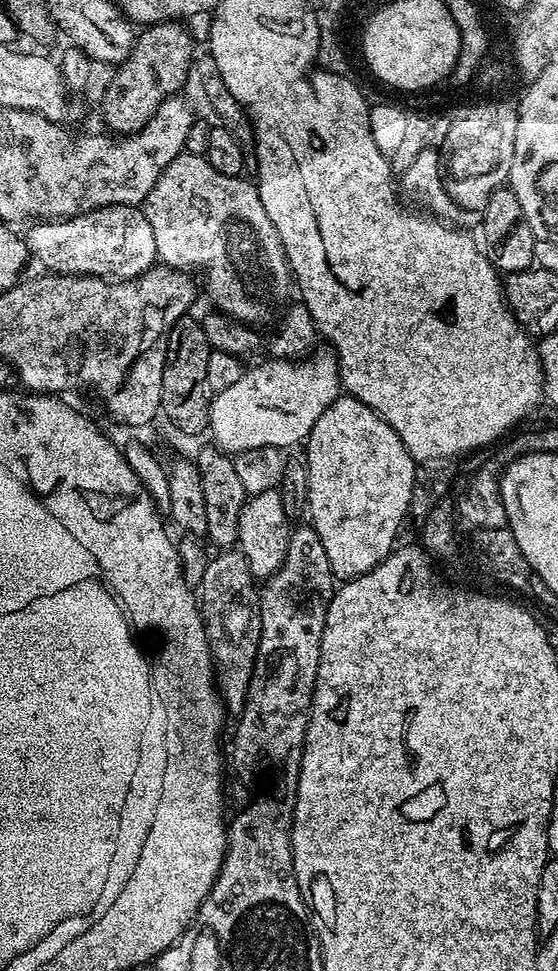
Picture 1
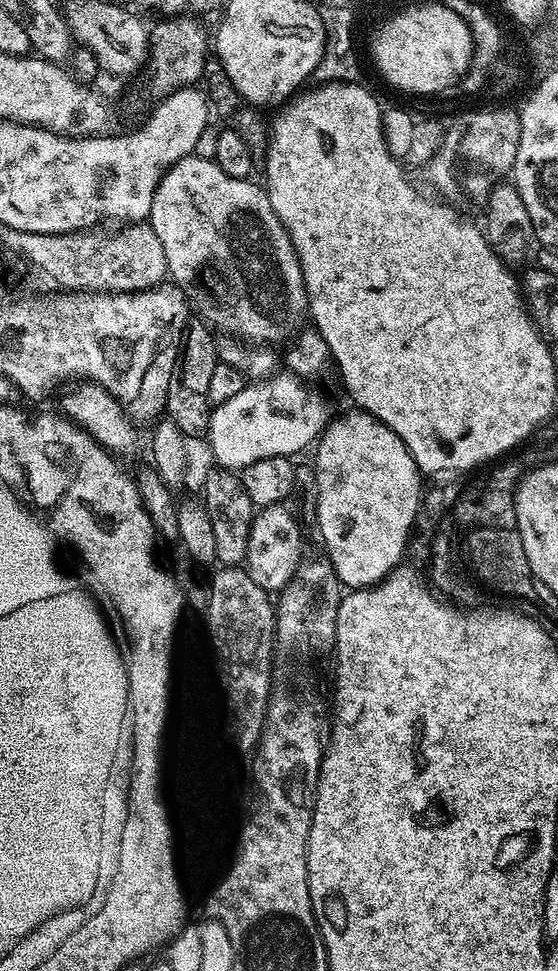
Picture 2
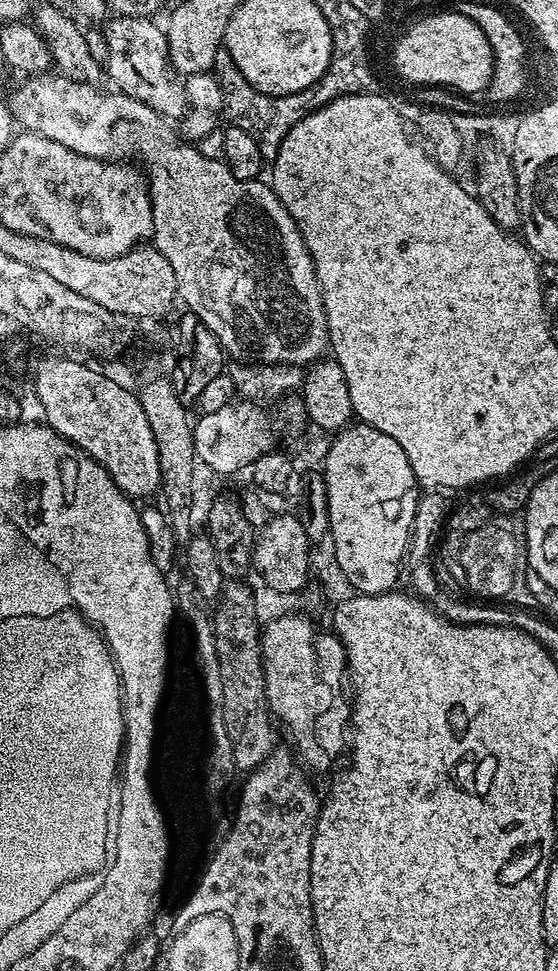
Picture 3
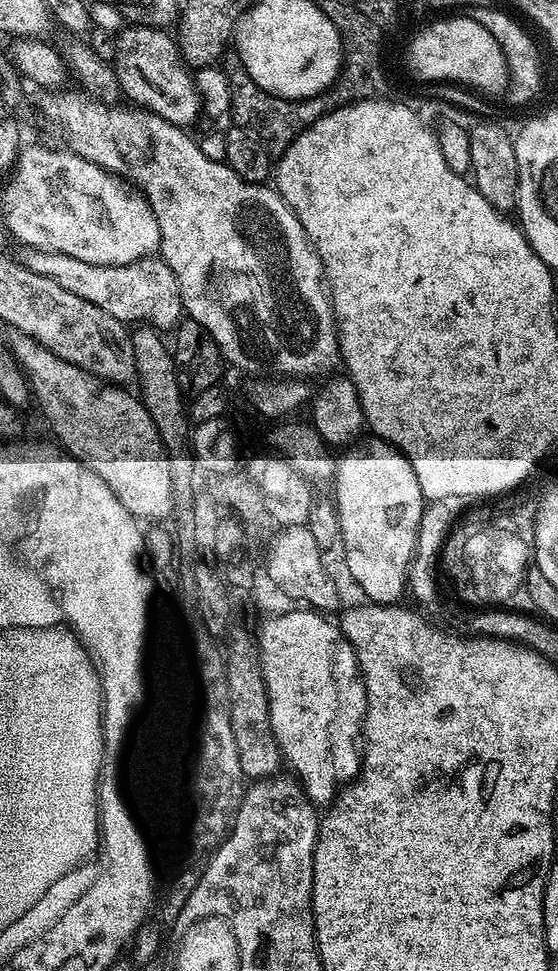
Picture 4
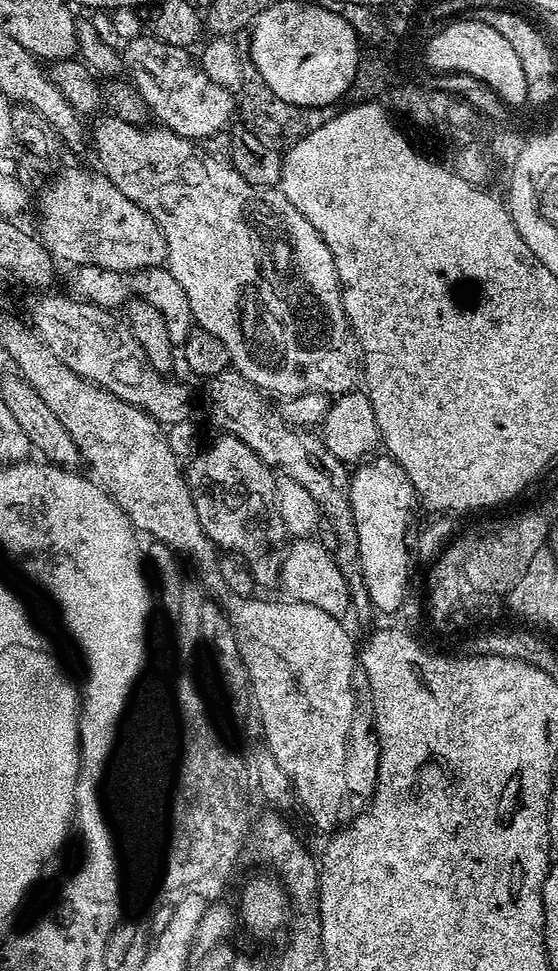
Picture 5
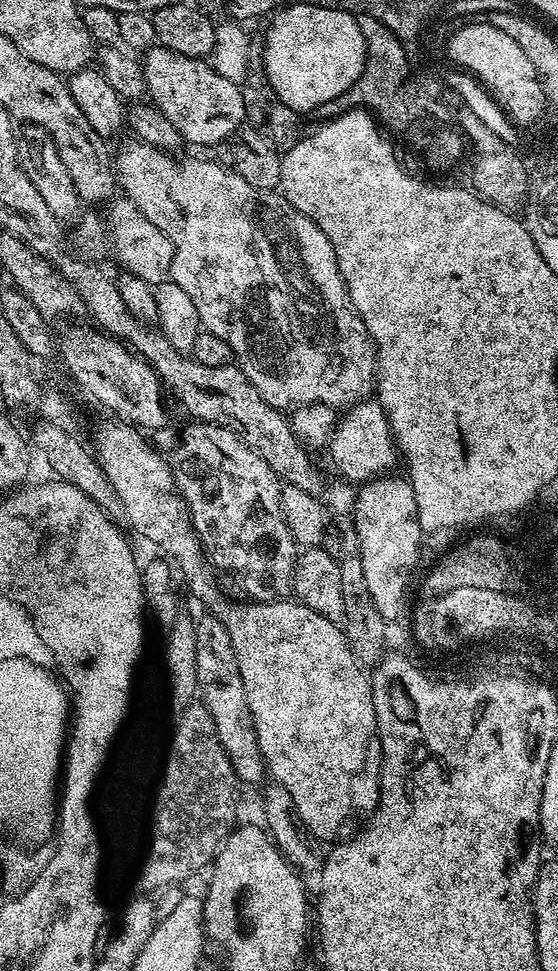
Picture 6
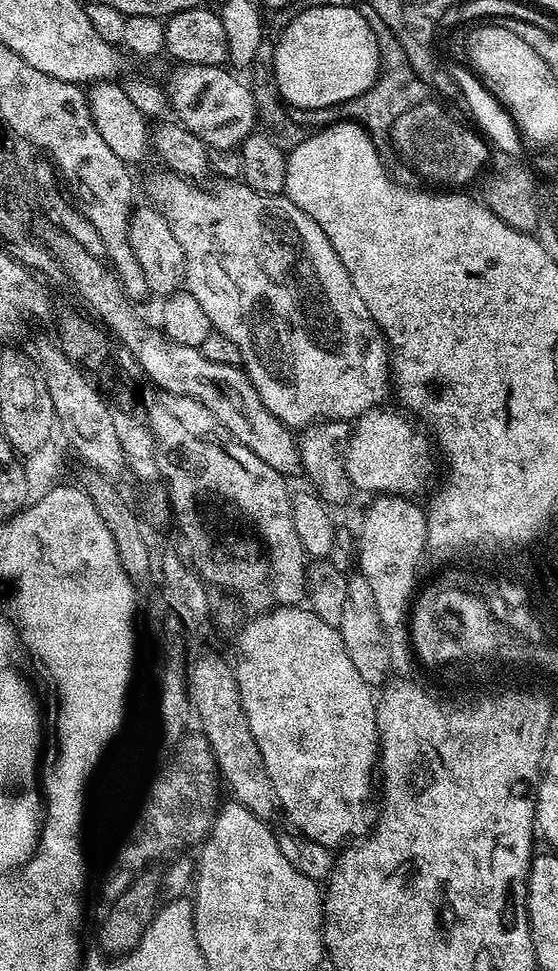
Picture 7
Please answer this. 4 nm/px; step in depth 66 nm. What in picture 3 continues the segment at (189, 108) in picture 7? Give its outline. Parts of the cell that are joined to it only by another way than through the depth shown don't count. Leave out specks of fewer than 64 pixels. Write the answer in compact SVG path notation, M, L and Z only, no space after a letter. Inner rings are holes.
M112 16L103 25L104 29L104 52L108 55L106 60L106 76L113 80L115 91L125 92L130 98L138 98L146 106L150 106L162 117L183 117L184 110L188 106L188 99L184 93L184 85L178 79L177 73L168 62L168 37L165 29L156 25L155 19L146 16Z

